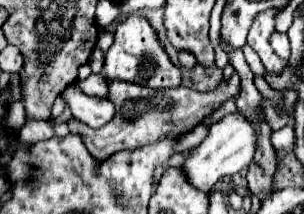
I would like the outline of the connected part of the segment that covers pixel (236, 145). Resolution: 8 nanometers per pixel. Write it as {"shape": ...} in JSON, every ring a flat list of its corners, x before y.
{"shape":[[236,111,232,115,226,115,222,121,214,123,210,127,208,137,188,155,188,159,182,165,184,173,188,175,188,181,194,187,210,193,210,189,214,187,214,183,218,179,222,179,224,175,236,175,244,167,248,167,250,161,254,159,254,153,256,153,258,127,260,127,260,121,254,125,254,121,248,119,246,115,242,115,240,111]]}

